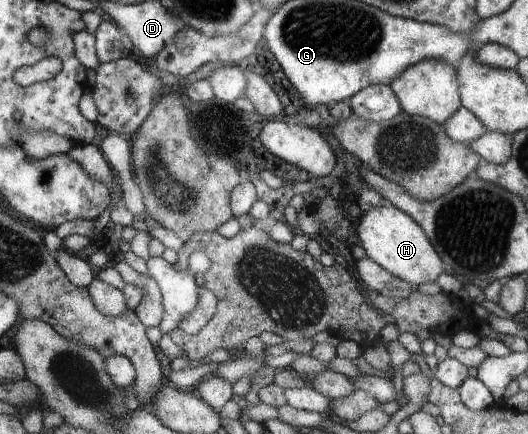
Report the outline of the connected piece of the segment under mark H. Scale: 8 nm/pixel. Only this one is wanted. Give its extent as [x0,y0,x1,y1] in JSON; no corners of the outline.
[356,205,445,285]

